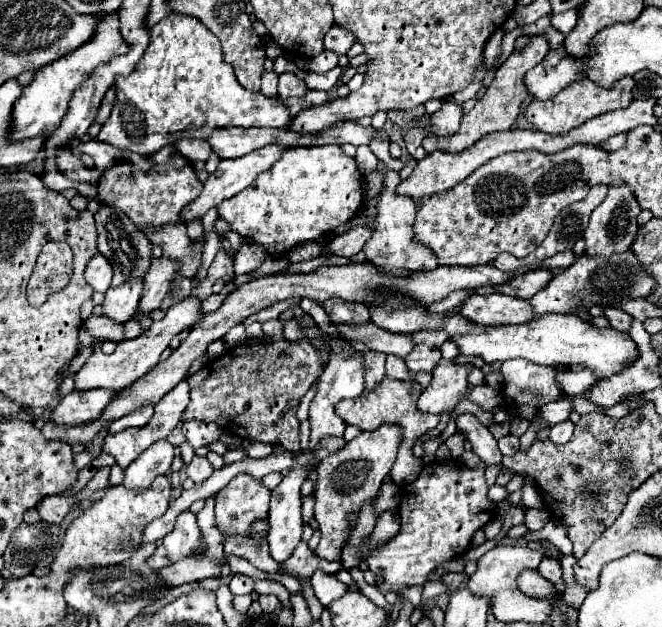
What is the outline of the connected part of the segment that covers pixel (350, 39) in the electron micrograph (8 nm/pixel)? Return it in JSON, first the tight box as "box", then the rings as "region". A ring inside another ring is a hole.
{"box":[325,24,357,56],"region":[[[333,24],[329,28],[329,32],[325,34],[325,48],[333,50],[333,52],[337,52],[341,56],[341,54],[347,54],[347,50],[355,44],[355,40],[357,38],[353,36],[353,32],[349,32],[349,30]]]}

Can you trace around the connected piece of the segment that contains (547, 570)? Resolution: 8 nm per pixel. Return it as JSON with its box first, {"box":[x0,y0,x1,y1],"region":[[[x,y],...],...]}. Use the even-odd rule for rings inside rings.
{"box":[537,556,563,592],"region":[[[545,556],[545,558],[541,560],[541,564],[539,564],[537,570],[539,570],[539,574],[541,574],[543,578],[551,580],[553,584],[557,584],[557,588],[561,588],[561,592],[563,592],[563,584],[561,584],[561,564],[559,564],[559,560]]]}

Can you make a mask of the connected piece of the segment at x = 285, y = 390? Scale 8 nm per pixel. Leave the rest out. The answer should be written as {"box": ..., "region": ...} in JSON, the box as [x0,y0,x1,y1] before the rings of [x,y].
{"box":[181,314,325,450],"region":[[[307,314],[299,318],[299,326],[303,336],[299,340],[281,338],[277,342],[241,344],[229,348],[225,354],[203,366],[199,372],[187,376],[191,402],[185,408],[181,422],[213,422],[225,432],[243,440],[281,444],[287,450],[297,450],[297,404],[325,370],[325,360],[321,352],[307,336],[311,326],[315,326],[317,330],[319,326]]]}

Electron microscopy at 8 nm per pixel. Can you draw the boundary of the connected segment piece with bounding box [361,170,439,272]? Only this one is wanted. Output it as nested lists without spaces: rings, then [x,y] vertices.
[[[385,170],[385,190],[381,192],[379,204],[377,204],[377,228],[371,236],[371,240],[363,246],[363,254],[369,262],[381,266],[381,268],[407,268],[411,272],[415,270],[433,270],[439,266],[439,260],[435,252],[425,246],[423,242],[415,240],[415,202],[409,196],[395,194],[395,186],[401,182],[399,174],[393,170]]]

